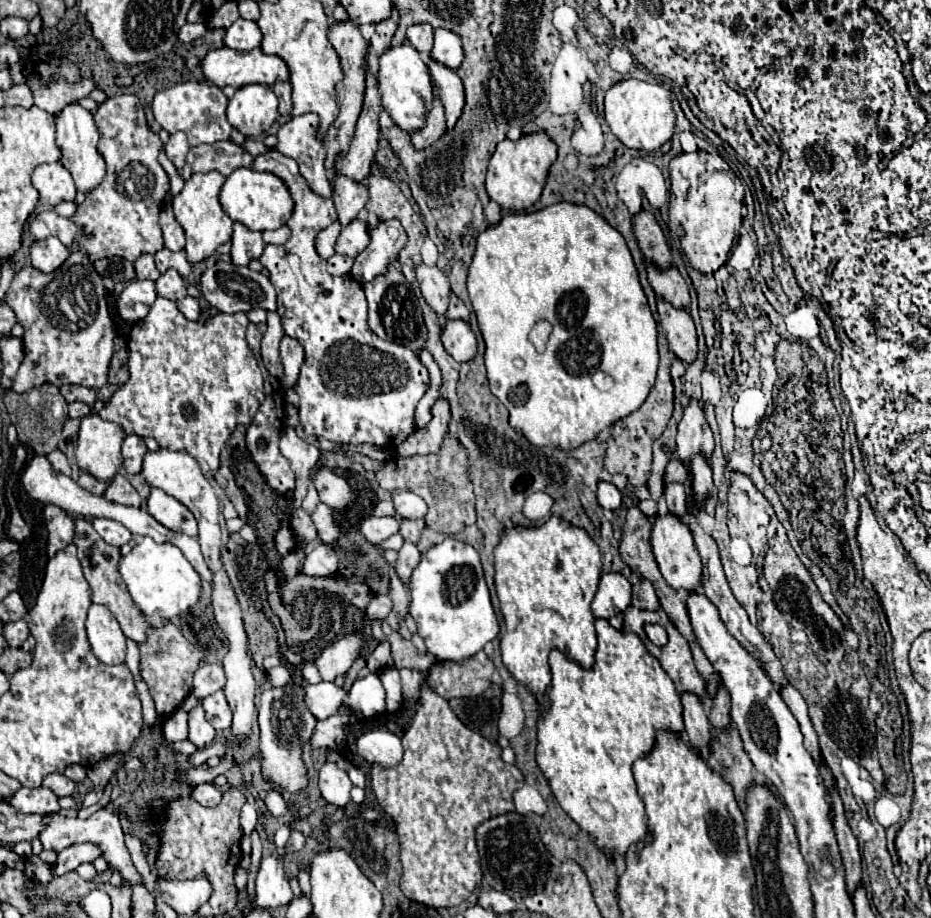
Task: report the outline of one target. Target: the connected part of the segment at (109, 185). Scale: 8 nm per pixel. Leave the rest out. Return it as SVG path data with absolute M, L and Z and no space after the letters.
M135 95L111 97L99 105L93 115L101 139L97 151L107 163L107 173L101 185L87 193L85 201L77 205L71 217L81 227L81 245L87 249L91 261L105 257L123 257L137 261L141 255L155 255L163 249L163 235L159 227L159 211L169 191L169 175L159 163L161 139L147 125L143 105Z

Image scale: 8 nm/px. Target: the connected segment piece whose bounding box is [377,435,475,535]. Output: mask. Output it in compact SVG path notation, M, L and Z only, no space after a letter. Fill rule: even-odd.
M451 435L445 437L439 455L423 455L409 459L397 457L393 463L387 463L377 473L377 481L385 491L407 489L425 499L429 507L425 523L439 533L455 535L463 531L463 527L475 523L475 495L467 475L467 451Z

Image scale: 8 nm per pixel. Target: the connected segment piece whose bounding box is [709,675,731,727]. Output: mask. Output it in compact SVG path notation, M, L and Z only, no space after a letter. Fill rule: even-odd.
M717 675L717 683L721 683L721 691L717 691L717 699L713 699L713 707L709 713L709 721L713 727L729 727L731 715L729 715L729 691L725 691L721 675Z

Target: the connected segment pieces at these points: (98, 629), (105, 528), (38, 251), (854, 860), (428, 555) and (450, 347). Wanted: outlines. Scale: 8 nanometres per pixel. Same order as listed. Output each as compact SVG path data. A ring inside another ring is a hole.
M91 605L87 615L87 637L93 649L93 655L105 665L121 665L125 663L125 635L111 615L111 611L103 605Z
M95 519L93 527L101 535L101 539L113 547L121 547L131 539L131 533L113 519Z
M47 237L45 241L35 241L31 247L31 263L35 269L49 273L55 271L69 257L69 249L55 237Z
M833 787L829 791L829 801L831 807L835 811L835 835L837 835L837 843L839 843L839 851L843 857L843 867L845 867L845 883L849 887L849 895L853 895L853 891L857 891L857 883L861 881L861 855L857 849L857 839L851 833L847 819L843 815L843 805L841 805L841 797L837 787Z
M455 537L427 549L415 567L411 581L409 613L417 621L417 633L423 637L427 651L441 661L461 661L485 647L499 635L497 615L489 601L481 559L475 547Z
M447 319L441 331L441 343L455 361L471 361L477 353L477 341L467 321Z

